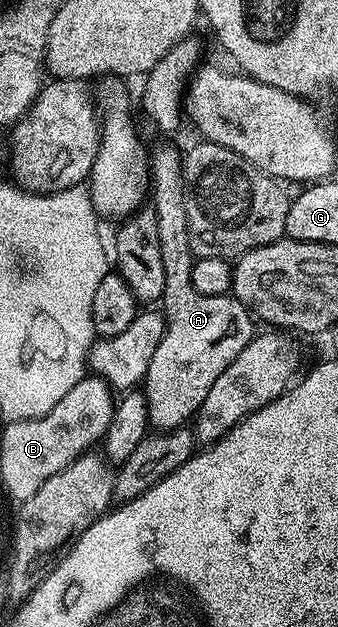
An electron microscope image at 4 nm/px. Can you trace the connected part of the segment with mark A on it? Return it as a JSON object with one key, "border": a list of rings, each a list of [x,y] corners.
{"border":[[[165,144],[157,156],[148,157],[147,163],[151,200],[159,222],[159,250],[163,253],[165,281],[159,308],[165,317],[165,333],[159,346],[155,346],[155,354],[151,354],[143,391],[149,403],[150,425],[157,430],[168,430],[188,425],[196,417],[215,378],[239,358],[239,350],[253,340],[255,327],[250,309],[232,295],[199,294],[191,282],[195,257],[187,230],[187,185],[182,153]]]}

